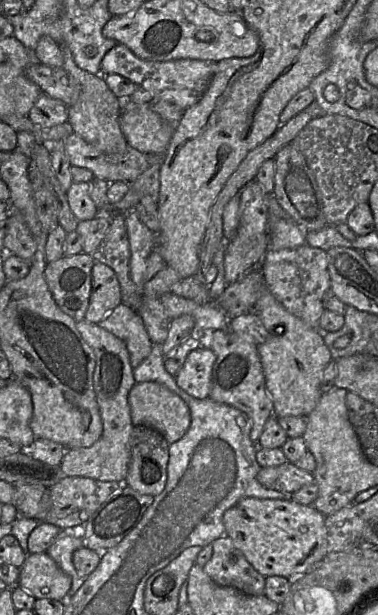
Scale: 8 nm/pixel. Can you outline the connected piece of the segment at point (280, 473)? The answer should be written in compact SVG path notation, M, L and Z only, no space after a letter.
M288 461L275 467L261 467L256 478L264 487L284 494L293 494L301 487L314 483L313 473Z

